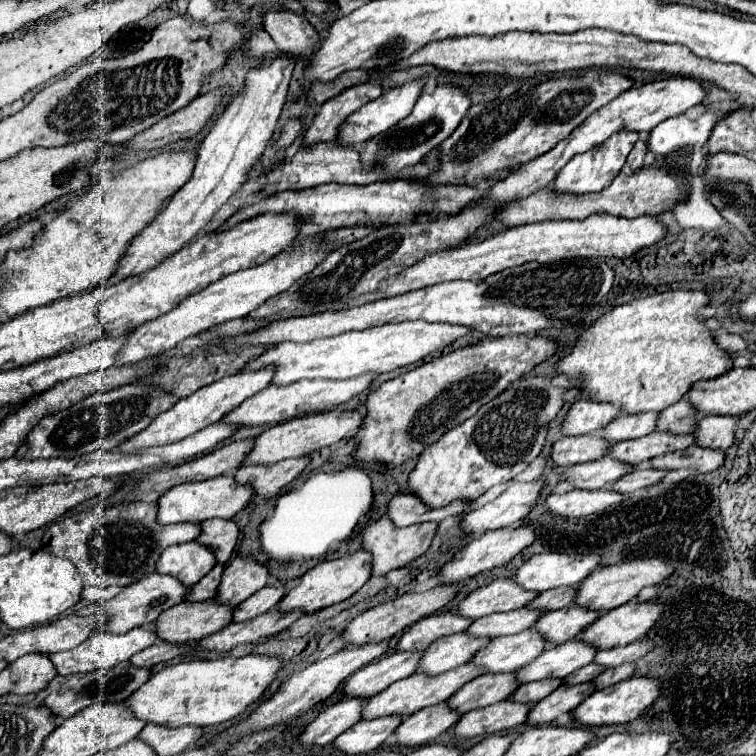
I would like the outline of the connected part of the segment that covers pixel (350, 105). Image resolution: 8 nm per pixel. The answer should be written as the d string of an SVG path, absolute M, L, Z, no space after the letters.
M375 76L373 80L367 80L365 84L359 84L359 86L353 86L353 88L347 88L339 96L321 104L311 128L305 134L303 144L309 146L313 142L333 140L337 136L337 128L343 124L343 120L351 112L365 106L367 102L379 98L381 92L383 92L383 88L381 88L381 82L379 82L379 76Z

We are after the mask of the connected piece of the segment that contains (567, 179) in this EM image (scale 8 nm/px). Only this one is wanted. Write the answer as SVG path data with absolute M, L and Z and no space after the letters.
M617 132L609 140L605 140L601 146L595 146L591 152L583 152L579 156L573 156L565 168L557 174L555 182L551 184L553 192L569 192L569 194L587 194L587 192L601 192L603 188L611 186L611 180L621 172L627 154L639 140L639 134L635 132Z

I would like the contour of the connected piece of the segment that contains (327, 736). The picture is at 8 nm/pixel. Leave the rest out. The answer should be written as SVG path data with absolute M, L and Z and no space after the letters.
M343 698L339 702L335 702L333 706L329 706L327 710L323 710L297 738L299 746L327 746L331 744L331 740L335 740L335 736L343 734L347 728L351 728L353 724L357 724L361 720L359 712L361 712L363 700L359 698Z

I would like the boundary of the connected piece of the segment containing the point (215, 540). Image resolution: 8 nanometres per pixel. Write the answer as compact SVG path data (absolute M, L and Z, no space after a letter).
M205 520L199 526L201 534L195 538L195 542L213 550L217 564L225 564L237 544L237 524L233 520Z

